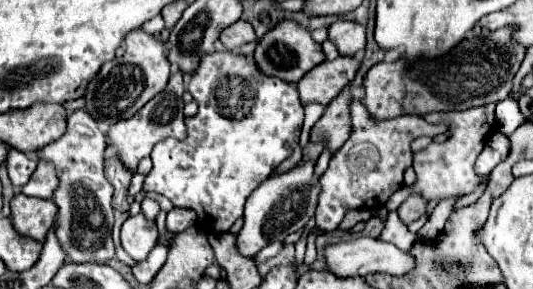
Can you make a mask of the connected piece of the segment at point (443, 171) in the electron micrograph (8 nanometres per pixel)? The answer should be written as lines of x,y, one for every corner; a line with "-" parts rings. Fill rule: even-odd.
495,103
487,107
471,107
467,111
453,111
453,113
427,113
423,117
429,123
439,123
439,121
449,121
451,123
451,135
445,143
431,143
425,149
413,153
413,169
417,173
417,183
413,187
401,187
391,195
391,199
385,203
389,211
397,209
411,193
421,193
429,201
437,199
449,199
457,195
467,195
471,193
483,179
475,179
475,159
483,151
483,145
487,141
487,135
495,131

